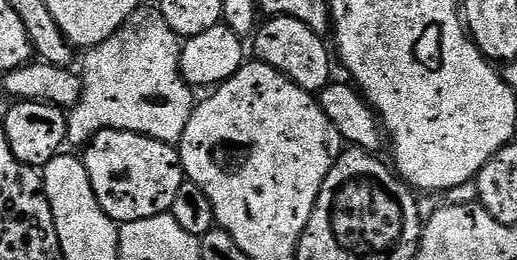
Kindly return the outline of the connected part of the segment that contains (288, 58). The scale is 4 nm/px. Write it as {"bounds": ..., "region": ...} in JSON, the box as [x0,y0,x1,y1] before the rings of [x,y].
{"bounds":[252,16,331,94],"region":[[[269,16],[268,19],[256,29],[255,35],[252,37],[253,48],[257,51],[256,59],[262,64],[271,66],[275,70],[279,70],[291,82],[299,85],[304,92],[320,94],[322,90],[331,83],[329,76],[329,52],[331,56],[331,48],[324,44],[322,37],[318,33],[313,32],[303,22],[299,22],[290,16]]]}

